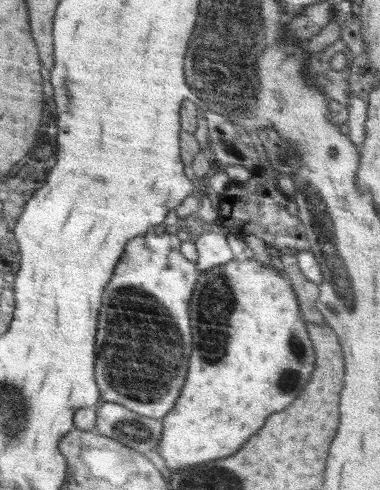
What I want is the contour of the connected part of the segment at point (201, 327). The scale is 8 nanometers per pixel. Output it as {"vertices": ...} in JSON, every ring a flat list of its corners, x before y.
{"vertices":[[237,257,225,264,204,270,189,299,189,316,191,316,191,328,193,328,193,352,189,358,189,372,187,372,185,386,183,386,173,408,161,419,162,435,156,450,165,459,165,466,169,470,179,470,179,468,187,468,187,466,195,466,201,462,209,462,209,460,217,460,217,458,225,458,225,456,235,454,265,424,267,416,287,408,297,398,297,394,303,390,303,386,311,378,311,372,315,370,314,348,309,336,307,336,301,312,299,312,299,304,297,304,297,298,291,290,291,284,277,272,277,269,271,265,262,265,255,258]]}

